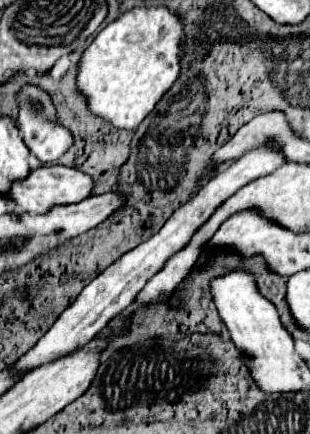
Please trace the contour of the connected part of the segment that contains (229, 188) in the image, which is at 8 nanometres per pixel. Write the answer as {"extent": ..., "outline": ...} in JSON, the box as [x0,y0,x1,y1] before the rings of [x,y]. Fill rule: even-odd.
{"extent":[17,143,285,369],"outline":[[[267,143],[265,147],[257,147],[253,151],[249,151],[247,155],[243,155],[239,161],[231,163],[229,167],[221,169],[217,175],[213,175],[209,179],[209,183],[205,183],[185,205],[181,205],[171,219],[161,227],[159,233],[155,233],[151,239],[147,239],[145,243],[141,243],[139,247],[135,247],[133,251],[125,253],[121,259],[117,259],[111,267],[107,267],[103,273],[99,273],[81,293],[79,297],[73,301],[73,305],[69,305],[59,319],[55,321],[55,325],[37,341],[37,345],[33,349],[29,349],[17,363],[17,369],[37,369],[53,359],[59,359],[63,355],[69,355],[71,351],[75,351],[77,347],[89,343],[103,327],[105,323],[109,323],[109,319],[113,319],[117,313],[121,313],[141,291],[141,287],[149,281],[149,277],[153,273],[157,273],[157,269],[173,255],[177,253],[181,247],[185,247],[191,239],[191,235],[197,231],[197,227],[201,227],[211,213],[217,209],[217,205],[221,205],[221,201],[229,199],[237,189],[241,189],[245,183],[251,183],[253,179],[259,179],[263,175],[269,175],[271,171],[275,171],[277,167],[281,167],[285,163],[283,155],[279,149],[271,147],[271,143]]]}

